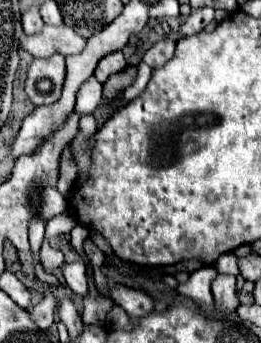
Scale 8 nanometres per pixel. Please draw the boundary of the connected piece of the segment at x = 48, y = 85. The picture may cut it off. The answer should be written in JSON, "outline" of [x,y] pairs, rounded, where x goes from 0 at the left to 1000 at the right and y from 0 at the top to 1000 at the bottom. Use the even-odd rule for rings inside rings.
{"outline":[[[211,157],[180,175],[126,175],[103,204],[96,268],[134,309],[211,303],[249,233],[249,169]]]}

